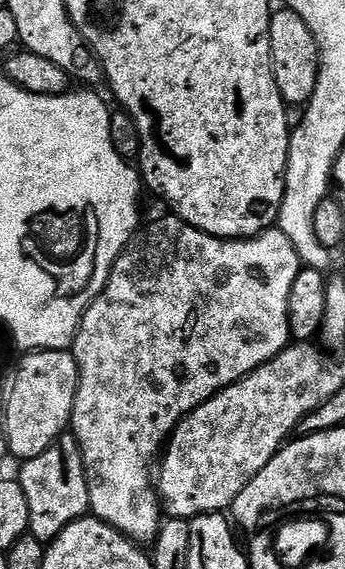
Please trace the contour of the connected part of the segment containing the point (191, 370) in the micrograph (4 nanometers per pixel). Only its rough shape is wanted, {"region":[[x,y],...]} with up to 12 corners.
{"region":[[166,214],[75,331],[90,515],[154,541],[184,416],[292,343],[277,226]]}

